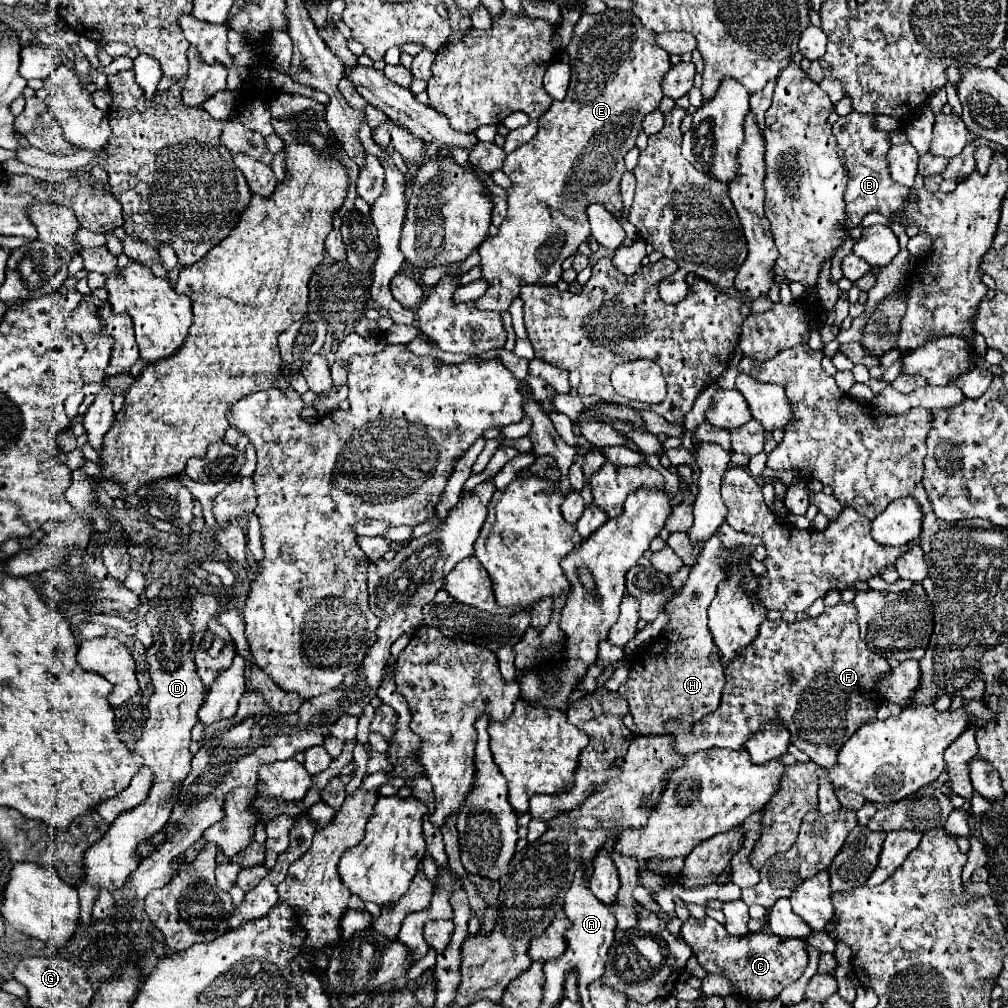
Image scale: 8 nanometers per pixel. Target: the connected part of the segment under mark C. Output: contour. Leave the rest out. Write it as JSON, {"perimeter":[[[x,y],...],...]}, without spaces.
{"perimeter":[[[689,917],[689,921],[683,923],[681,927],[681,937],[691,947],[699,965],[707,973],[719,973],[719,975],[725,975],[731,983],[741,983],[739,993],[741,993],[741,999],[745,1001],[777,999],[787,985],[795,983],[803,975],[809,961],[807,941],[803,939],[777,937],[775,933],[765,933],[765,931],[733,937],[727,933],[727,929],[721,923],[717,923],[711,917],[703,921]]]}

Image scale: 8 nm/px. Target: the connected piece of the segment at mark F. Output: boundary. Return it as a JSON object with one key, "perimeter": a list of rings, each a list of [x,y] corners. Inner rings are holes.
{"perimeter":[[[837,603],[833,607],[827,607],[819,617],[787,623],[783,619],[769,621],[765,619],[759,627],[759,635],[737,657],[737,661],[729,663],[729,669],[725,669],[725,687],[721,705],[711,715],[705,715],[701,721],[693,725],[689,733],[681,731],[677,733],[677,751],[691,755],[697,751],[705,751],[711,747],[725,747],[725,749],[743,749],[745,741],[751,733],[757,733],[761,725],[767,723],[779,723],[791,733],[791,743],[805,751],[811,761],[815,761],[819,767],[829,767],[833,761],[837,761],[837,749],[845,743],[845,737],[851,737],[863,723],[869,723],[875,719],[879,695],[875,693],[875,681],[889,673],[891,667],[887,661],[871,651],[867,643],[859,637],[857,627],[857,611],[853,609],[853,603]],[[807,675],[819,675],[825,685],[809,685],[813,677]]]}

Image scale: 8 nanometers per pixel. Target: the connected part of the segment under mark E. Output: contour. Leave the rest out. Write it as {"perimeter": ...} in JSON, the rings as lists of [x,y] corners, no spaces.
{"perimeter":[[[607,9],[603,15],[583,15],[575,25],[575,37],[567,51],[573,69],[567,99],[555,101],[537,121],[537,135],[527,145],[509,153],[503,163],[503,171],[513,183],[507,191],[509,211],[499,233],[485,239],[479,247],[483,279],[489,283],[489,289],[475,301],[477,309],[507,311],[523,285],[555,285],[561,279],[561,263],[589,237],[587,207],[591,203],[603,203],[613,213],[623,207],[619,195],[619,181],[625,173],[623,157],[635,145],[643,117],[657,109],[663,97],[661,77],[671,67],[669,53],[655,43],[655,33],[647,31],[637,17],[625,11]]]}

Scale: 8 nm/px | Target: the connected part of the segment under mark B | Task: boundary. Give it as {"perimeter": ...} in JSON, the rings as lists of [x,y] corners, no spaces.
{"perimeter":[[[851,111],[849,115],[839,117],[833,123],[833,133],[839,141],[839,147],[845,153],[845,165],[849,171],[849,183],[847,183],[847,191],[845,191],[847,219],[843,223],[843,229],[851,229],[851,227],[859,225],[861,219],[871,211],[889,215],[889,213],[893,213],[893,209],[901,209],[901,197],[905,197],[905,193],[909,193],[909,189],[905,189],[903,185],[899,185],[891,179],[889,161],[887,161],[887,153],[891,149],[889,131],[881,131],[875,127],[875,115],[873,113],[863,115],[863,113]]]}

